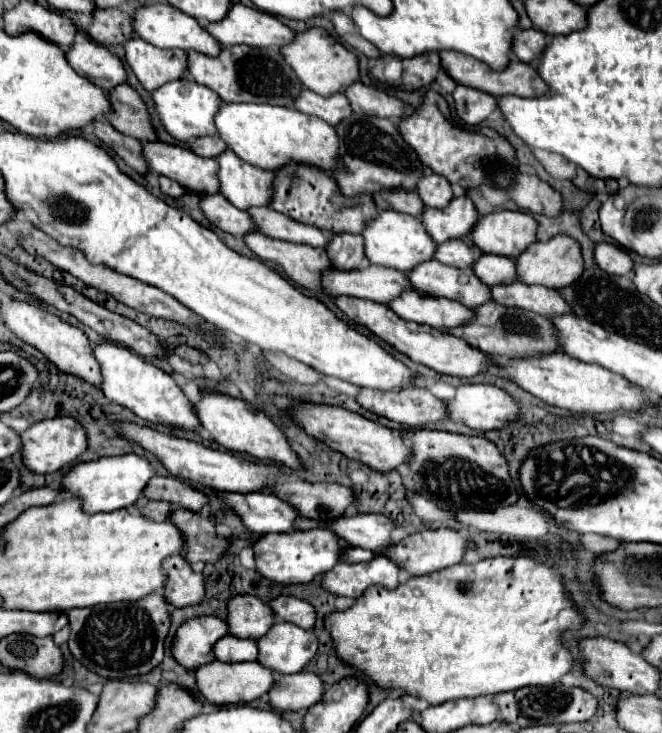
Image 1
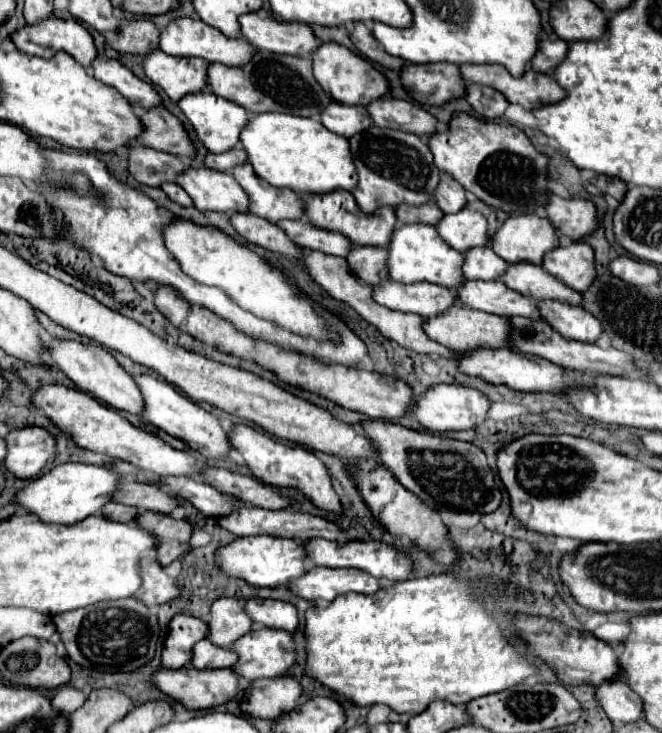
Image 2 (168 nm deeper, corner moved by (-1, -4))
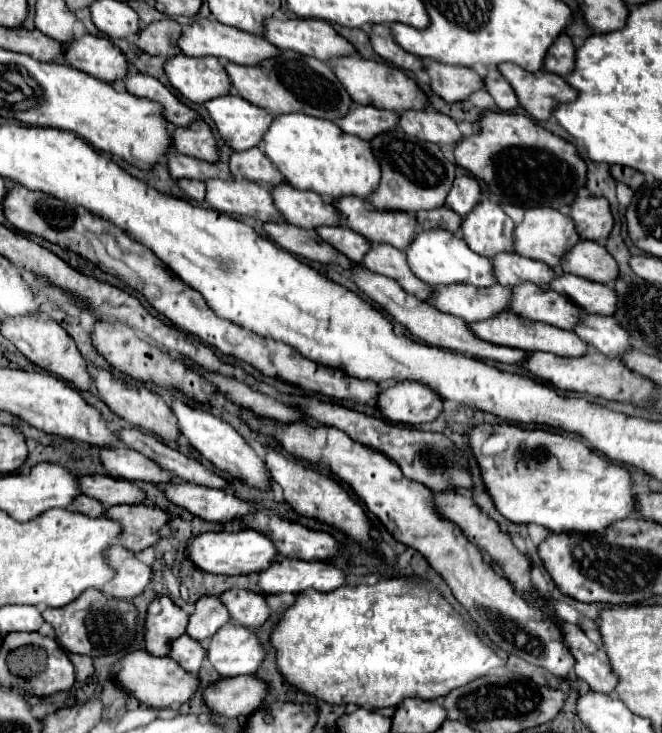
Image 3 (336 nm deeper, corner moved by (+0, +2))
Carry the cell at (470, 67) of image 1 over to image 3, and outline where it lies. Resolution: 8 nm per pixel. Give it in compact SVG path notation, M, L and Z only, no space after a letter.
M503 62L497 70L507 78L513 86L519 104L527 110L535 120L547 120L557 104L571 102L577 98L577 92L557 74L551 72L525 72L515 64Z

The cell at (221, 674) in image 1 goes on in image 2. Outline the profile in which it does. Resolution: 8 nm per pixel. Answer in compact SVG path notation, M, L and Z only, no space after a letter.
M158 668L152 674L152 684L158 690L162 690L166 696L180 702L188 710L202 710L202 708L212 708L212 706L224 704L240 692L240 680L230 668L222 668L222 670L196 670L196 668L168 670L168 668Z

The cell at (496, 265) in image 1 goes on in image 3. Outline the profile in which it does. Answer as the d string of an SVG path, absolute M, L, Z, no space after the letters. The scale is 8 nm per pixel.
M559 272L551 282L549 288L571 298L579 308L587 310L589 314L607 314L611 316L615 312L617 296L615 292L597 282L589 282L585 278L577 278L573 274Z

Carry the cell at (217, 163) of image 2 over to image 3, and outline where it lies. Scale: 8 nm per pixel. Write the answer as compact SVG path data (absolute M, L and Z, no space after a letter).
M259 148L233 152L229 158L229 170L233 172L235 178L251 178L267 186L269 184L277 186L285 182L281 172L271 164L271 160Z

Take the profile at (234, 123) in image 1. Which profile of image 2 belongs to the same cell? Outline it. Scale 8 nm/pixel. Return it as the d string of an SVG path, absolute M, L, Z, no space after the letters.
M282 112L256 114L242 130L240 144L248 152L256 174L274 186L284 186L298 194L328 194L340 188L352 190L358 184L358 170L348 140L312 118Z

